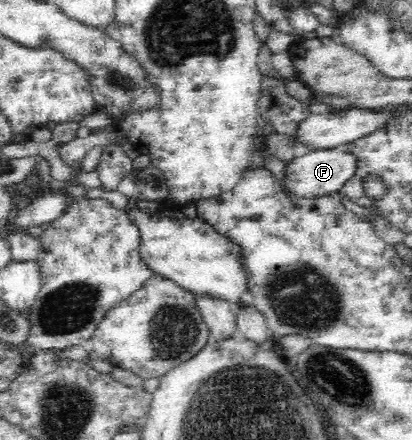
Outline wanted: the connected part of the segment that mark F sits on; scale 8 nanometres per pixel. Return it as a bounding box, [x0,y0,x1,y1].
[285,148,360,197]

